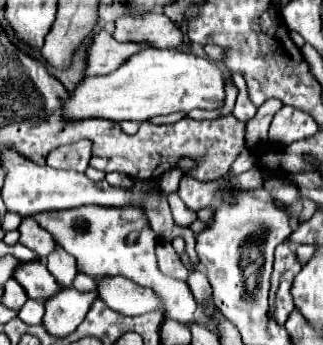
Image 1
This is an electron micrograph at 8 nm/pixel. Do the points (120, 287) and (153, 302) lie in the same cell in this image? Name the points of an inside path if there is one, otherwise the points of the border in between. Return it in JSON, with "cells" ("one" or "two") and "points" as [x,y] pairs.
{"cells":"one","points":[[133,297]]}

